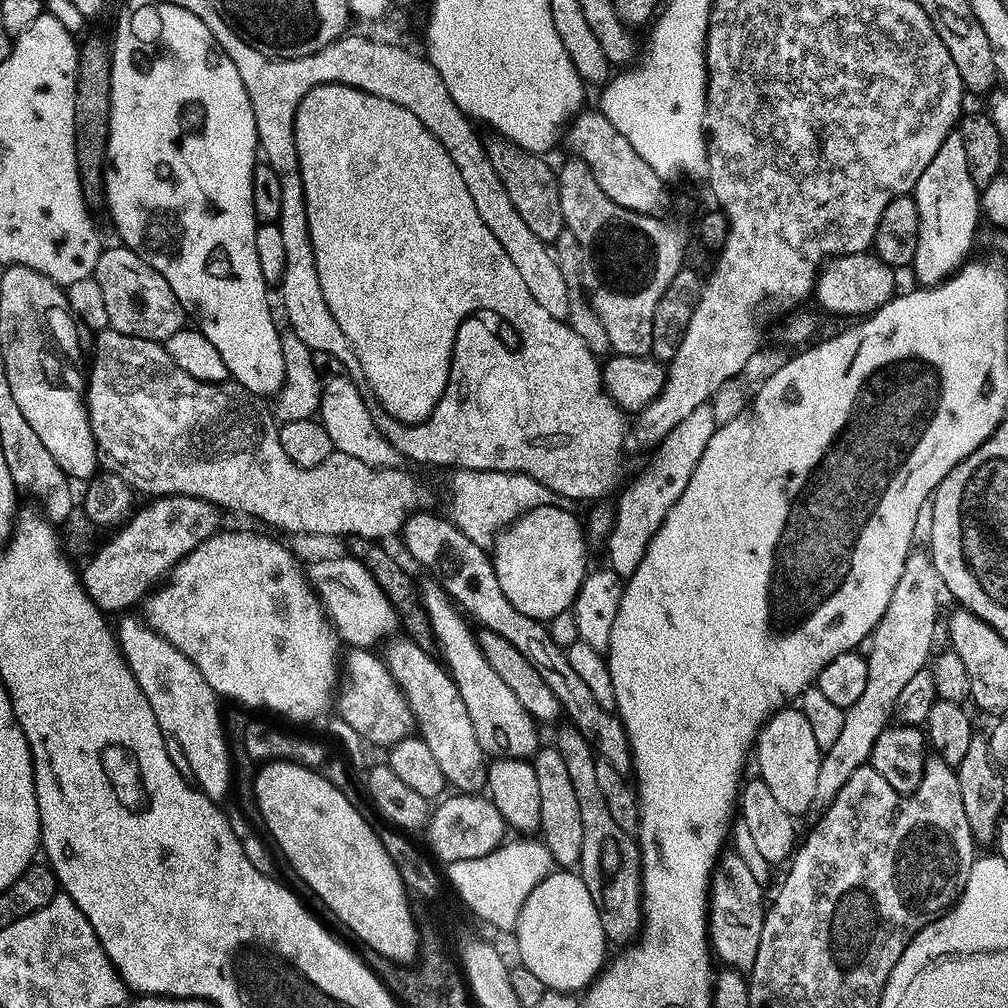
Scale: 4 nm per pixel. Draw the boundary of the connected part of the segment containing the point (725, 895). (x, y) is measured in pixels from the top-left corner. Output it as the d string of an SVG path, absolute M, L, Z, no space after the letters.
M735 850L725 851L721 855L714 872L710 885L710 944L719 963L721 960L721 965L735 968L741 974L747 974L752 971L754 962L758 958L758 942L762 942L762 926L766 911L765 889L754 878L754 874L750 874L746 862L742 862L742 858Z

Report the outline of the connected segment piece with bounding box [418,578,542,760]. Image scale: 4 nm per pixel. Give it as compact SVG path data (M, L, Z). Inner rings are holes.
M436 578L419 581L418 599L428 615L435 647L444 648L443 663L453 682L460 688L466 714L470 714L470 722L474 724L474 734L478 734L482 750L496 758L528 760L535 756L536 749L542 744L542 740L536 737L537 721L532 719L522 702L514 698L510 686L506 686L506 682L494 674L494 666L486 662L475 633L468 630L468 622L444 591L441 581Z

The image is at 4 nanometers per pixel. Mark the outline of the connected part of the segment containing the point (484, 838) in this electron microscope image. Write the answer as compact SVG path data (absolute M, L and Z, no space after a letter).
M448 794L431 809L427 832L428 844L433 852L431 855L437 861L444 860L443 863L449 865L466 858L482 858L499 848L505 839L506 825L502 814L498 814L487 795Z

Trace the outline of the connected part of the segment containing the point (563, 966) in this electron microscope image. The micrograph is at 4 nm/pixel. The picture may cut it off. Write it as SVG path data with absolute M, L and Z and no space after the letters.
M553 870L548 873L545 880L538 882L538 886L534 886L534 890L530 890L516 919L514 935L516 948L520 951L519 963L528 968L530 974L535 974L545 989L553 992L576 994L587 989L606 963L606 956L604 957L606 937L602 930L602 922L598 918L598 910L594 906L594 898L590 898L586 882L582 882L579 874L572 870Z

